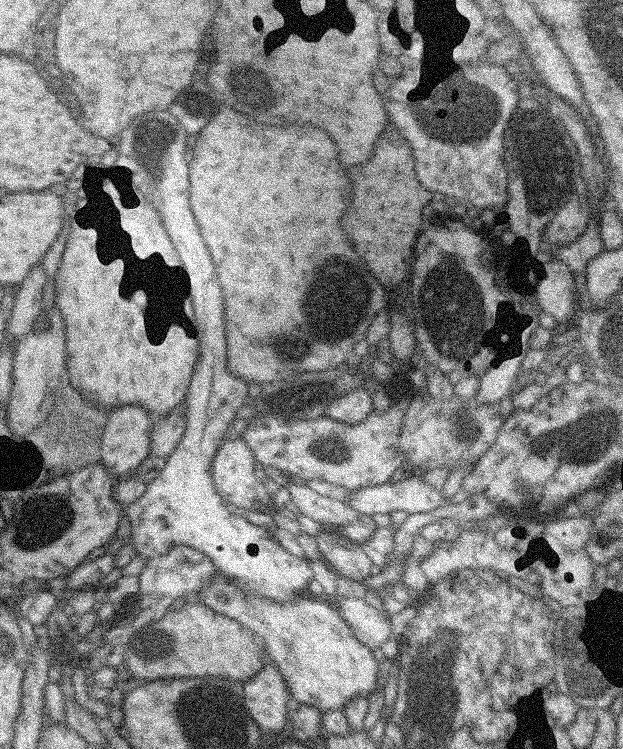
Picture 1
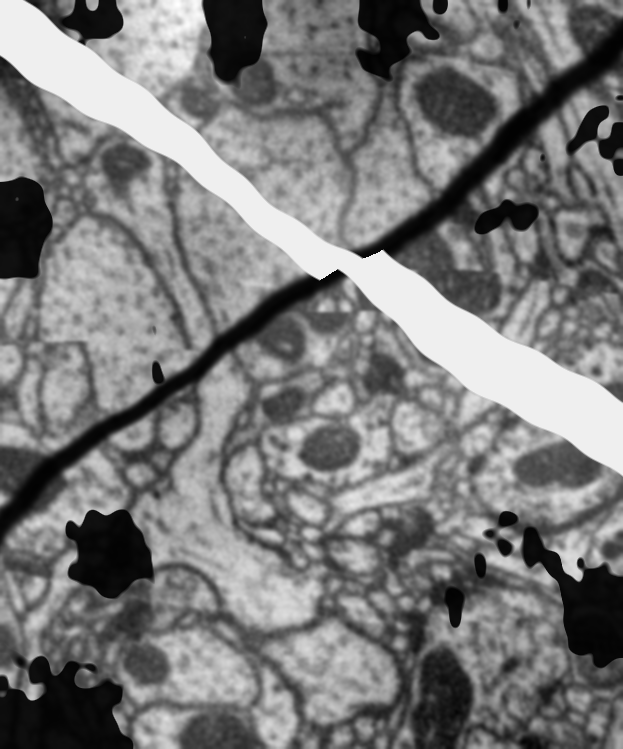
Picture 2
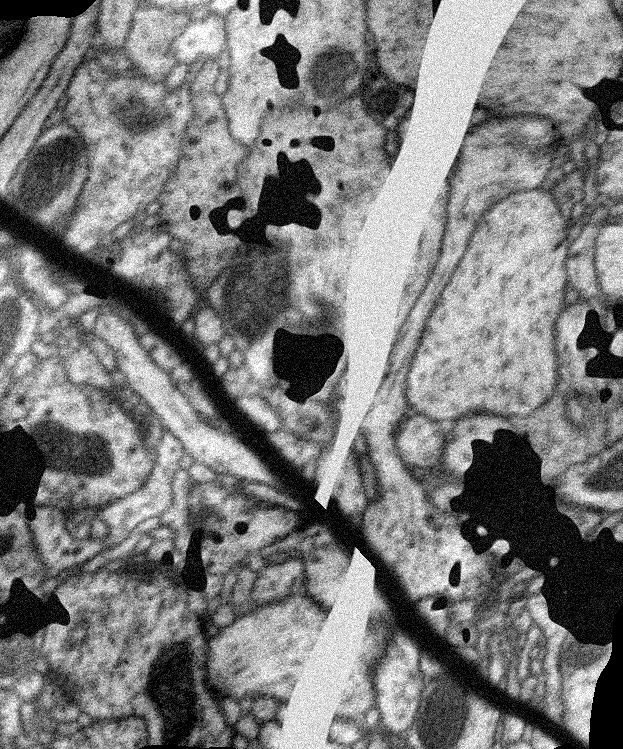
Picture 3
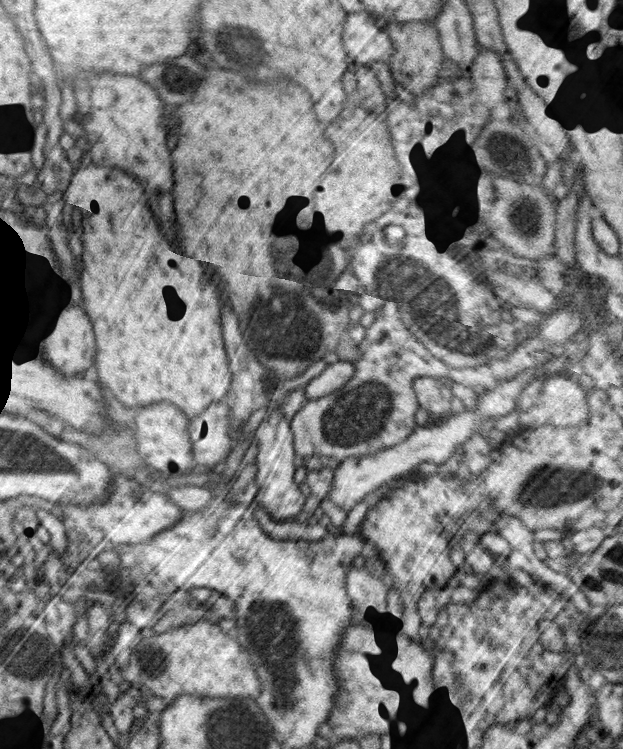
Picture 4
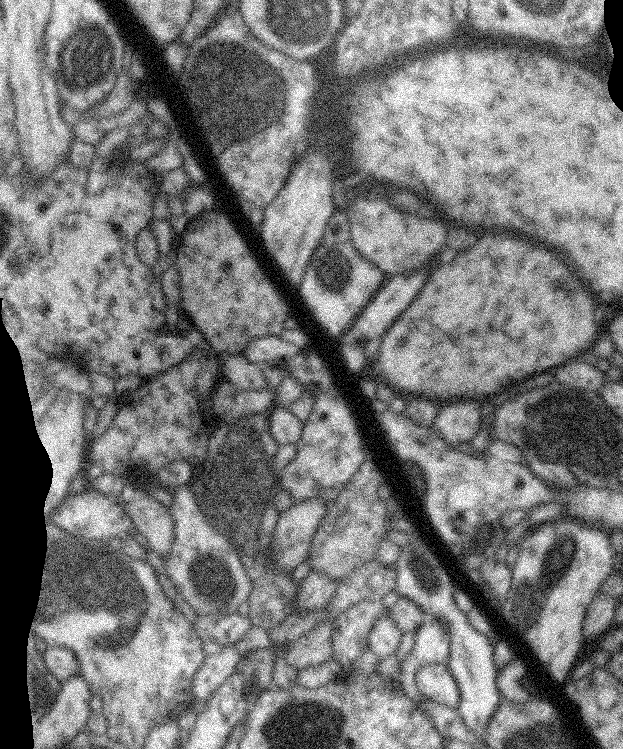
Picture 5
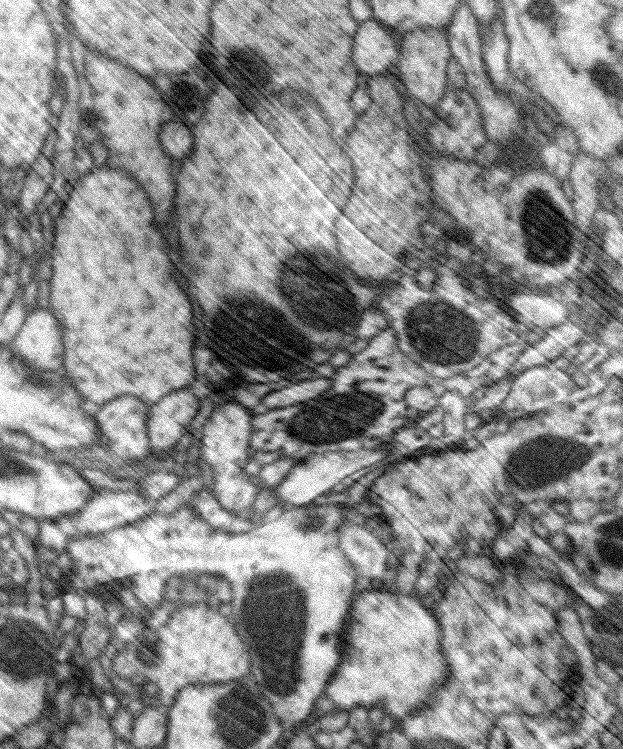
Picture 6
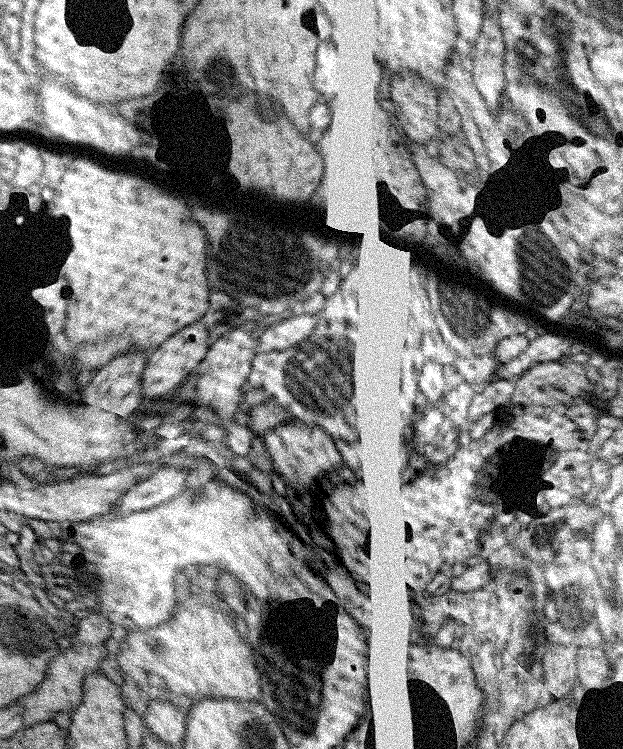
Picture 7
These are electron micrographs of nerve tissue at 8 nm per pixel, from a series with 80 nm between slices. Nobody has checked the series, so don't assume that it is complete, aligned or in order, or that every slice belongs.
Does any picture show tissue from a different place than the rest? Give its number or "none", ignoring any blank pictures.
5

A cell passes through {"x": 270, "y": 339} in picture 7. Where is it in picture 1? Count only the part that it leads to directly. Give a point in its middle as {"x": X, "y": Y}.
{"x": 355, "y": 408}

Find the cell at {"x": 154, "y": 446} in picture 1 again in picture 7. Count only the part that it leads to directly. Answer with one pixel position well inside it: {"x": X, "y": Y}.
{"x": 177, "y": 358}

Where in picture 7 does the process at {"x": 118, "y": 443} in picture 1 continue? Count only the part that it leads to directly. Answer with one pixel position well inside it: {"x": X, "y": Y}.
{"x": 116, "y": 385}

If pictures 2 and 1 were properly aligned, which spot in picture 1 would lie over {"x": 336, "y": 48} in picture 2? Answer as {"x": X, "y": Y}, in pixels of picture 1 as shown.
{"x": 341, "y": 64}

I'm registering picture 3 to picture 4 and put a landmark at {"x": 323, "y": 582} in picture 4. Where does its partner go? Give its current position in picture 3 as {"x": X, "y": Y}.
{"x": 332, "y": 556}

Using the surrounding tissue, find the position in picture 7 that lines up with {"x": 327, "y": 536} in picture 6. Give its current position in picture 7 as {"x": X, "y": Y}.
{"x": 327, "y": 589}

